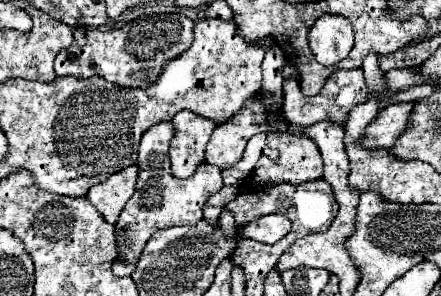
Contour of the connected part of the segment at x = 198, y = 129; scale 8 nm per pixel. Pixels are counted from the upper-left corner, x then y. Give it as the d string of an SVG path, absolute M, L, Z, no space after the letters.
M190 109L176 113L172 121L176 135L170 143L170 171L178 179L188 179L204 163L204 147L218 123Z

